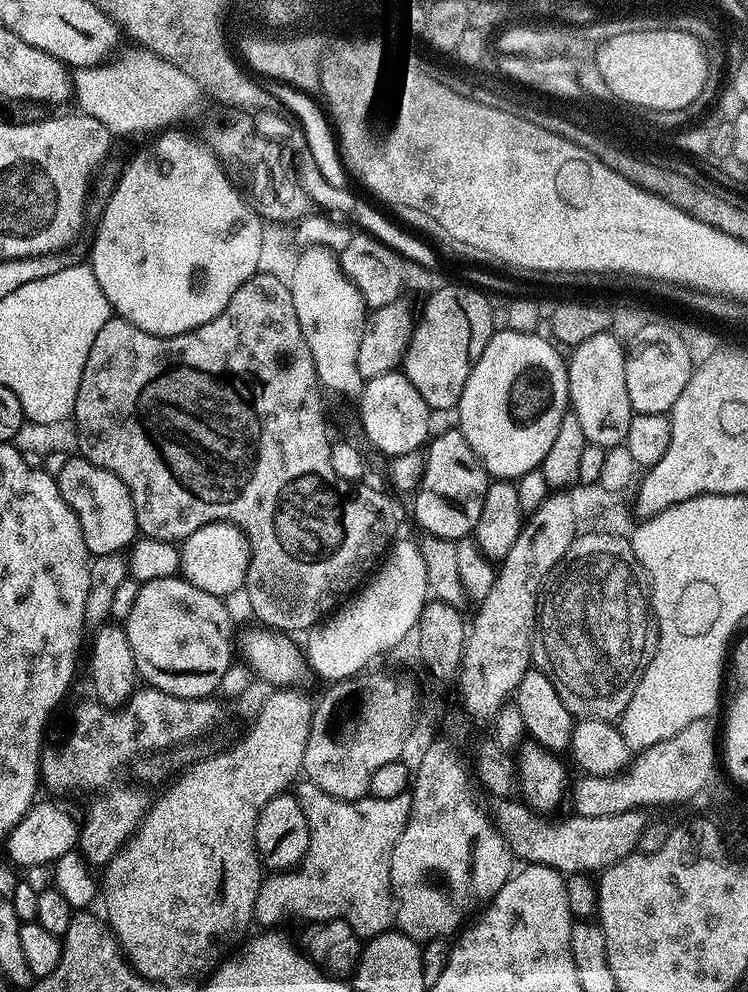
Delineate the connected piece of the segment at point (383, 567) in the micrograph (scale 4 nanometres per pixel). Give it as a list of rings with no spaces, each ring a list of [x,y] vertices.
[[[397,539],[388,549],[382,563],[371,573],[370,579],[353,595],[343,606],[331,613],[315,628],[308,629],[306,639],[303,641],[302,652],[306,657],[306,664],[327,682],[337,680],[351,680],[353,676],[360,675],[369,667],[371,660],[379,658],[383,652],[396,648],[408,635],[413,635],[414,629],[420,623],[420,615],[424,605],[428,603],[430,593],[428,579],[426,578],[426,562],[420,553],[420,545],[414,539]]]

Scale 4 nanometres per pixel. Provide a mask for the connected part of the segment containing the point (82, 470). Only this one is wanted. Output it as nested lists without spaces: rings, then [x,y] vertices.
[[[79,454],[73,456],[73,460],[72,457],[65,459],[62,470],[55,478],[62,498],[66,498],[70,510],[74,510],[82,526],[82,538],[89,553],[93,557],[115,552],[123,553],[138,536],[130,490],[126,490],[122,478],[110,474],[110,470],[94,466]]]

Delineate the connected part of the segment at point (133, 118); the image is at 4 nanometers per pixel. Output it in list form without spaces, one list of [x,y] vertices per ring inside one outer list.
[[[146,50],[136,52],[134,60],[124,60],[118,64],[106,62],[95,68],[82,68],[71,77],[74,100],[80,103],[79,111],[90,118],[98,118],[98,122],[102,122],[102,126],[106,126],[106,130],[116,138],[144,132],[152,134],[179,125],[176,124],[178,122],[198,119],[204,112],[206,97],[194,78],[158,55]]]

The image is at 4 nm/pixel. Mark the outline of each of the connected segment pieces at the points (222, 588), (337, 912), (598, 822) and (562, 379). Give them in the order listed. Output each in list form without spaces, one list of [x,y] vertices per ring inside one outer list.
[[[227,522],[207,524],[187,536],[179,549],[183,579],[198,586],[198,590],[206,590],[206,594],[224,598],[244,587],[244,579],[248,576],[248,567],[252,561],[252,545],[243,528]]]
[[[311,782],[297,783],[294,795],[302,806],[302,814],[306,814],[308,819],[310,846],[295,870],[269,875],[261,883],[258,898],[254,902],[255,923],[261,924],[261,929],[272,930],[280,926],[276,924],[283,920],[308,920],[304,922],[309,925],[325,924],[328,920],[344,920],[361,938],[371,938],[389,931],[394,924],[390,854],[394,854],[398,838],[402,838],[402,830],[412,809],[411,795],[403,792],[398,794],[398,798],[389,800],[365,798],[357,806],[351,800],[334,798]]]
[[[500,798],[495,801],[494,823],[508,843],[508,849],[517,861],[544,864],[561,874],[599,874],[614,866],[639,849],[640,840],[650,824],[649,813],[638,808],[622,814],[606,814],[602,818],[568,814],[565,820],[551,820],[531,812],[515,800]]]
[[[493,331],[482,354],[472,362],[470,378],[466,378],[466,390],[458,405],[460,432],[470,442],[470,450],[484,463],[489,477],[516,482],[520,476],[539,468],[550,451],[558,426],[569,411],[568,366],[561,349],[551,339],[543,340],[536,332]]]

